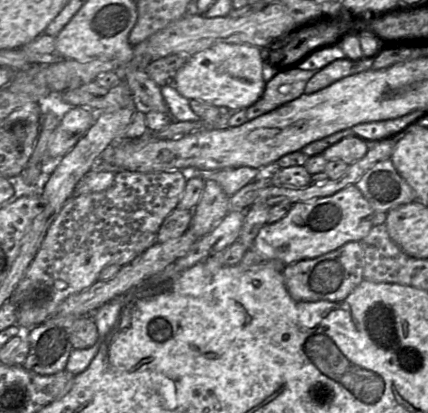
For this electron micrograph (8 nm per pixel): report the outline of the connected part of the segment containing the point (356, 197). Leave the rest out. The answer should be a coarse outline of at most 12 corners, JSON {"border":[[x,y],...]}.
{"border":[[352,184],[294,203],[251,248],[286,265],[362,241],[375,213]]}

